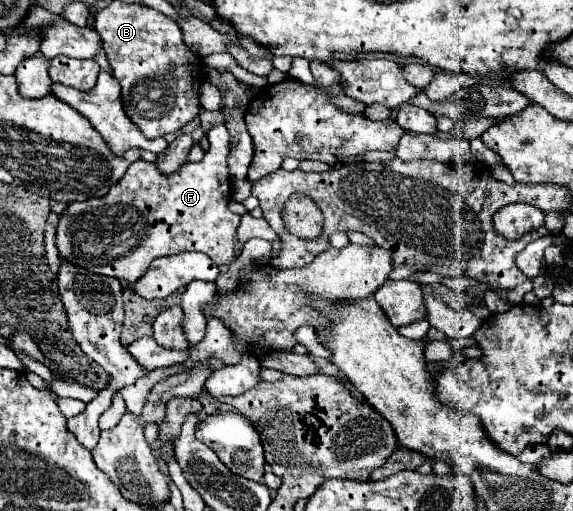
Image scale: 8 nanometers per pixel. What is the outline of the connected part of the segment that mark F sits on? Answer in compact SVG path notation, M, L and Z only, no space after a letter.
M226 121L214 125L208 131L208 141L210 149L204 153L202 161L186 163L172 175L160 173L154 163L136 161L128 167L126 175L108 191L108 195L68 205L58 221L56 231L56 245L60 255L88 271L116 277L122 285L136 283L136 279L140 279L144 271L148 271L154 259L180 251L202 251L216 265L232 265L240 257L240 253L236 251L236 229L240 223L240 215L233 213L228 207L232 183L226 165L230 155L230 135Z

